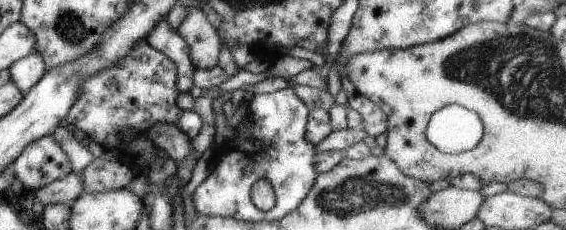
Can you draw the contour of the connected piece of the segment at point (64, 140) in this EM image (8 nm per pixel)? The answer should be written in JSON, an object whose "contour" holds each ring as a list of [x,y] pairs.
{"contour":[[[58,127],[52,134],[55,142],[67,154],[72,172],[82,174],[82,171],[94,160],[97,154],[94,152],[93,144],[77,140],[70,127]]]}

